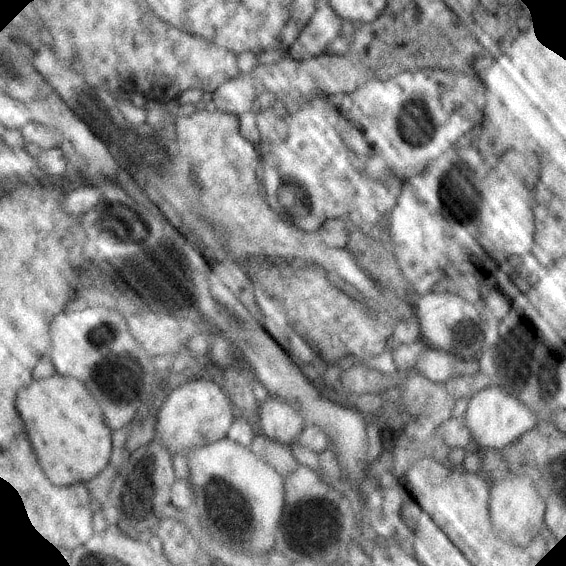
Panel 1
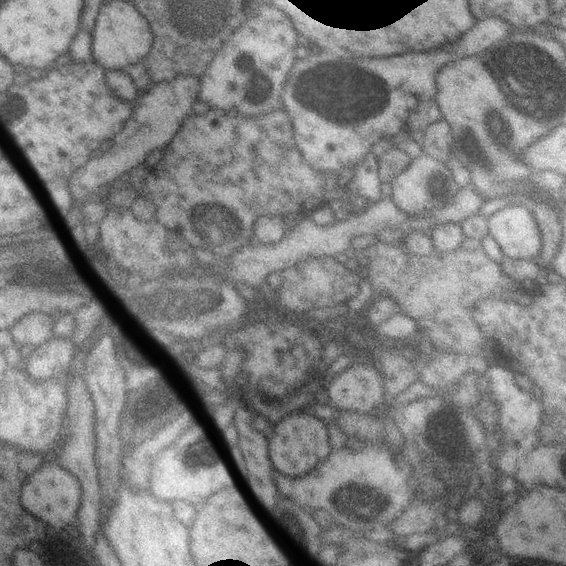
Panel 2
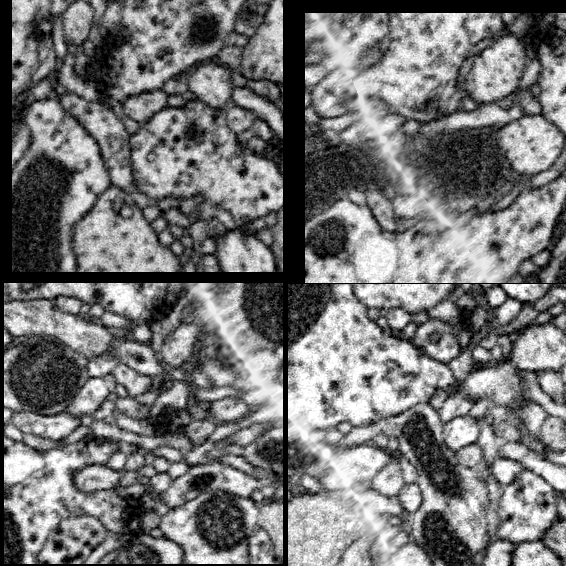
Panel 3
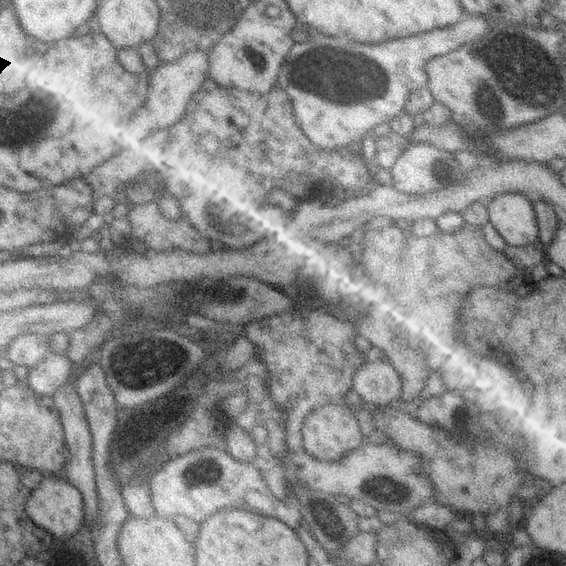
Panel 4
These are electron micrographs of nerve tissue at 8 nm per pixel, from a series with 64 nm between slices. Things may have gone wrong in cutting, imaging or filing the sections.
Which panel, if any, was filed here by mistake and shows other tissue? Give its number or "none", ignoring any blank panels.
3

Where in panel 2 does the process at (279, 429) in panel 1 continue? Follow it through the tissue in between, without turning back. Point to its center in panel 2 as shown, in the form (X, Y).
(359, 387)

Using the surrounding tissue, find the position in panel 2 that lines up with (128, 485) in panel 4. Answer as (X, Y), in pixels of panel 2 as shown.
(130, 469)

